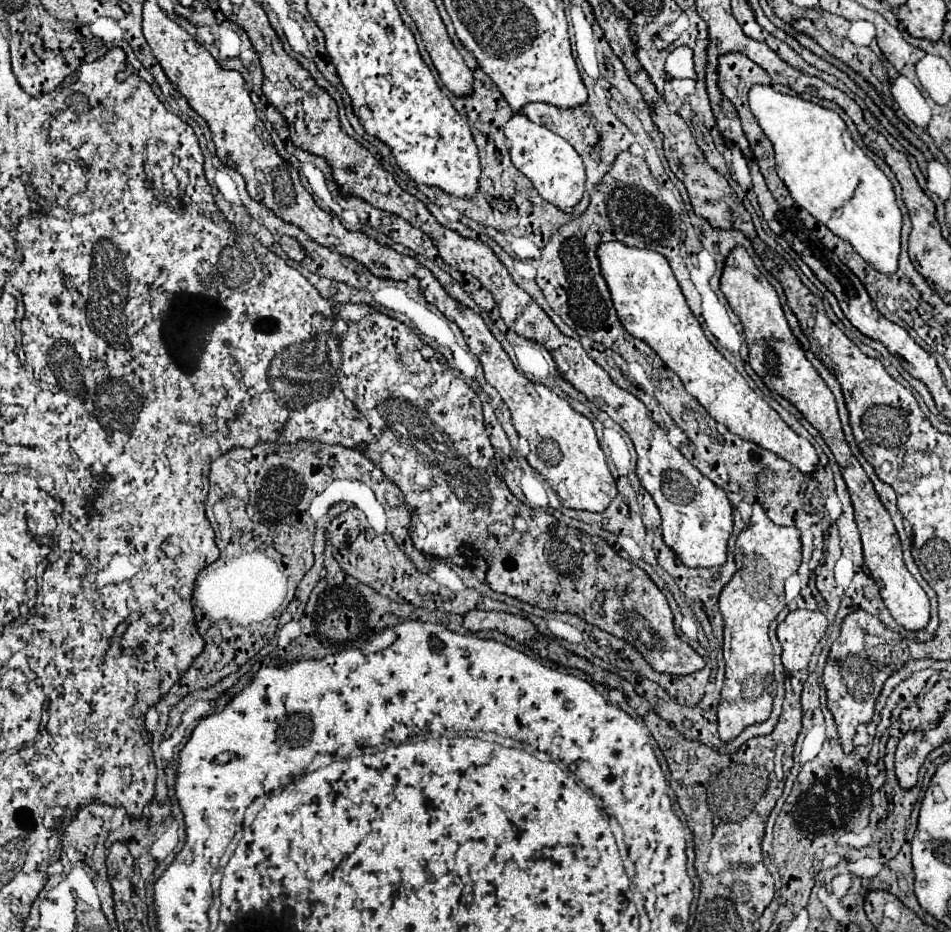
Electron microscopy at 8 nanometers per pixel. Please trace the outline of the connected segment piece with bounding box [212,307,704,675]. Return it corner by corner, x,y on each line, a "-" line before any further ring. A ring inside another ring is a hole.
368,307
368,341
360,337
360,329
356,329
356,325
360,325
360,321
352,321
352,325
340,333
340,341
324,341
324,345
328,345
328,353
340,353
340,357
326,357
332,363
332,369
336,369
336,389
332,389
328,397
308,401
308,405
300,405
300,409
280,405
280,401
276,401
276,393
260,393
260,397
252,397
248,405
240,405
240,409
232,413
232,421
228,421
220,433
216,425
212,425
212,433
216,433
216,459
234,447
250,449
262,441
296,443
302,439
356,449
352,421
360,421
370,431
364,455
404,493
404,501
412,515
408,529
412,543
426,557
446,559
458,567
468,567
468,557
460,553
460,547
468,545
476,557
482,557
488,563
486,583
494,591
546,611
568,611
580,615
586,623
628,641
638,649
648,665
660,673
690,675
704,667
704,659
676,635
674,617
664,593
640,567
622,559
602,537
590,537
574,527
560,527
556,517
544,509
534,511
510,493
492,463
494,449
484,429
482,403
478,395
466,385
464,379
454,375
444,359
436,359
436,351
432,347
420,341
408,325
372,307
-
348,409
356,409
356,417
360,419
352,417
-
666,651
676,655
676,663
668,663
664,659

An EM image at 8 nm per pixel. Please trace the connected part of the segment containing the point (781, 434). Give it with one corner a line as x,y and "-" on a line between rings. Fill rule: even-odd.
620,241
602,243
598,247
602,277
606,279
614,307
624,329
646,341
658,357
682,379
686,391
722,425
738,437
760,445
798,467
804,475
812,475
818,467
816,449
800,435
796,435
782,417
758,397
746,379
728,363
720,351
706,339
698,319
690,311
678,281
664,255
650,249
626,247

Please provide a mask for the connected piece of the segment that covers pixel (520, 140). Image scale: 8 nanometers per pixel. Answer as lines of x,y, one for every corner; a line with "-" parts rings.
516,113
512,121
508,121
504,126
504,134
510,150
512,163
516,169
520,169
534,185
534,189
540,193
542,199
548,203
556,205
564,213
572,213
574,207
580,203
584,195
584,183
586,183
586,173
584,173
584,163
582,157
576,153
576,149
544,125
532,123
528,117
522,113

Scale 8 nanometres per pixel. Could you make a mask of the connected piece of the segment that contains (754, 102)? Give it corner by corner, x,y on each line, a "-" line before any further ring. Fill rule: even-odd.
754,85
750,89
748,101
764,135
774,145
776,171
778,171
778,177
782,177
782,181
786,183
792,199
808,213
812,213
820,223
824,223
834,235
848,241
870,267
888,275
896,273
898,255
900,255
902,213
898,209
892,183
878,169
878,165
856,143
852,143
850,131
846,123
840,119
840,115
816,103
804,101
802,97
782,95
772,87
764,87
764,85

